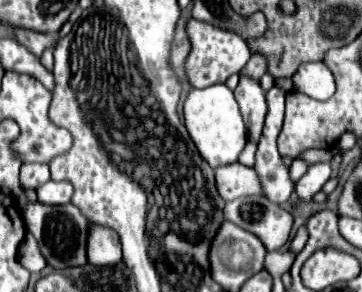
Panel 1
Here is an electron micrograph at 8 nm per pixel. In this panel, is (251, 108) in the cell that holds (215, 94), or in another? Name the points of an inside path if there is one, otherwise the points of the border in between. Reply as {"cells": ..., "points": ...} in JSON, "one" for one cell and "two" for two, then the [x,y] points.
{"cells":"two","points":[[234,90],[234,95],[248,130],[248,140],[240,155],[239,162]]}

